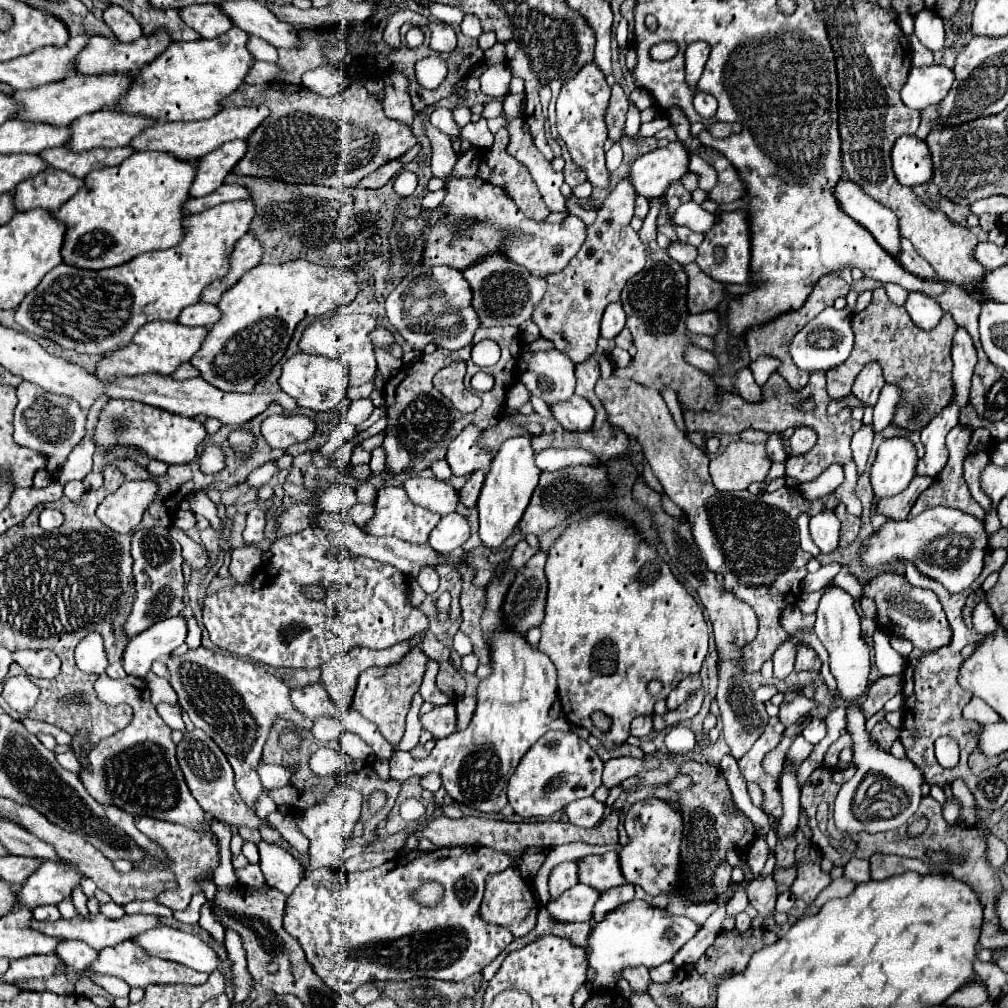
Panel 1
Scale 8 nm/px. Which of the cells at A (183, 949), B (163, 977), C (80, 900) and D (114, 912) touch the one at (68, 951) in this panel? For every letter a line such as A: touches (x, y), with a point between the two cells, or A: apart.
A: apart
B: touches (92, 961)
C: apart
D: apart

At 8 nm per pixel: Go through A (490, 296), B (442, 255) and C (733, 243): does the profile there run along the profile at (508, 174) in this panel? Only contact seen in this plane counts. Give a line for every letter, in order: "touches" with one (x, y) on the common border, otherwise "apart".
A: apart
B: touches (510, 196)
C: apart

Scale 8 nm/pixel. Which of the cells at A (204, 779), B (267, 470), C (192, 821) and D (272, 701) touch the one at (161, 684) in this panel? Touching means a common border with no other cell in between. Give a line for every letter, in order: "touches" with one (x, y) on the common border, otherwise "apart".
A: apart
B: apart
C: touches (149, 692)
D: touches (175, 692)

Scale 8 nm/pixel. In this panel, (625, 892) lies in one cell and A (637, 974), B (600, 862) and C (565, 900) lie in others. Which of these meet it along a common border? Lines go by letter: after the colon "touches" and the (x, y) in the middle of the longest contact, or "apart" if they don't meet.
A: apart
B: touches (613, 887)
C: touches (593, 907)

